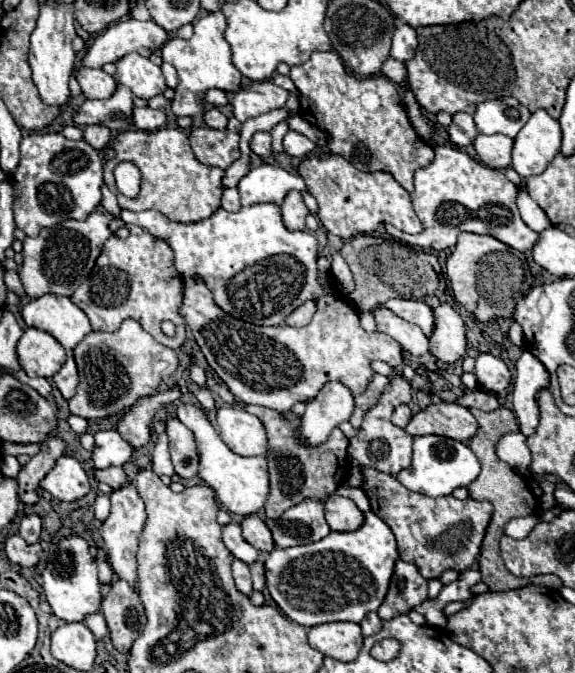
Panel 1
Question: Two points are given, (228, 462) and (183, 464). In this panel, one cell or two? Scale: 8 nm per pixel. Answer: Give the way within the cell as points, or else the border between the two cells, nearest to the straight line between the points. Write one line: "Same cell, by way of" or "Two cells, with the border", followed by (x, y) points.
Two cells, with the border (175, 415), (188, 428), (190, 428), (192, 432), (194, 432), (194, 436), (196, 437), (198, 443), (198, 450), (200, 451), (198, 475)

